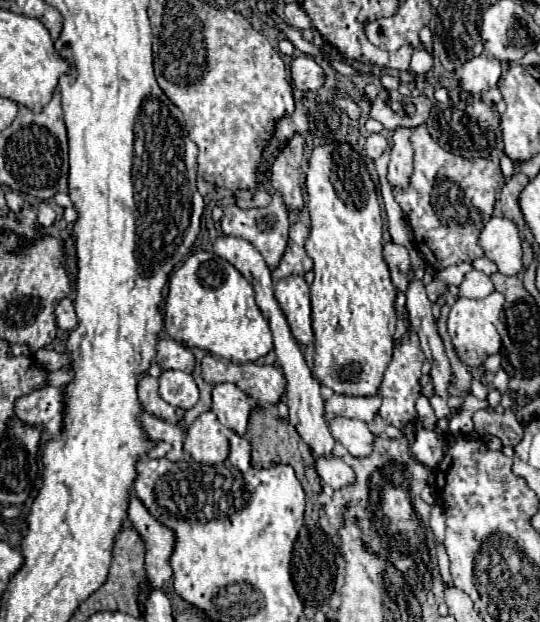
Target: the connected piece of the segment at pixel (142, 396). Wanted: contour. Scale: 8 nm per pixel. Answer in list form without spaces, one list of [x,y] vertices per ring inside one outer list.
[[[149,374],[143,376],[143,380],[139,382],[139,400],[141,400],[145,412],[155,414],[171,424],[177,424],[183,420],[185,412],[181,408],[173,408],[159,396],[159,382],[157,382],[157,378],[151,378]]]

